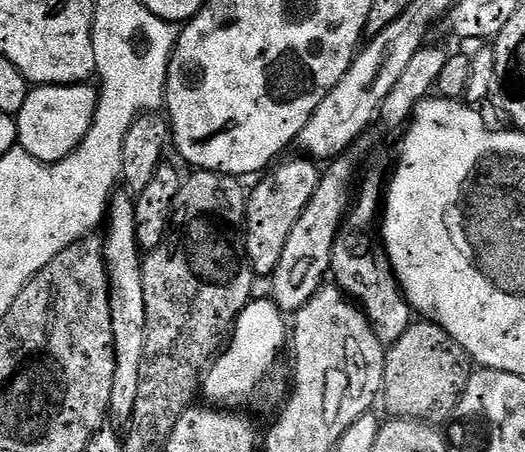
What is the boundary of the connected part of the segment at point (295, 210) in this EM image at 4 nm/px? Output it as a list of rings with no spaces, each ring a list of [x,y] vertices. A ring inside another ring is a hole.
[[[310,158],[299,159],[301,160],[287,160],[284,164],[276,163],[262,177],[264,180],[255,189],[250,189],[247,198],[245,243],[247,261],[256,276],[271,277],[274,274],[293,226],[296,225],[302,211],[309,205],[309,200],[317,190],[321,175],[320,165]]]

